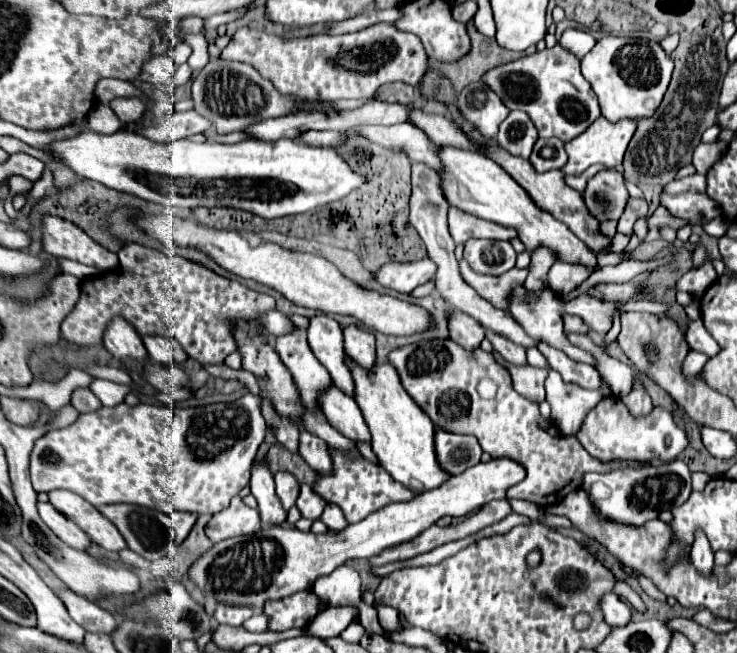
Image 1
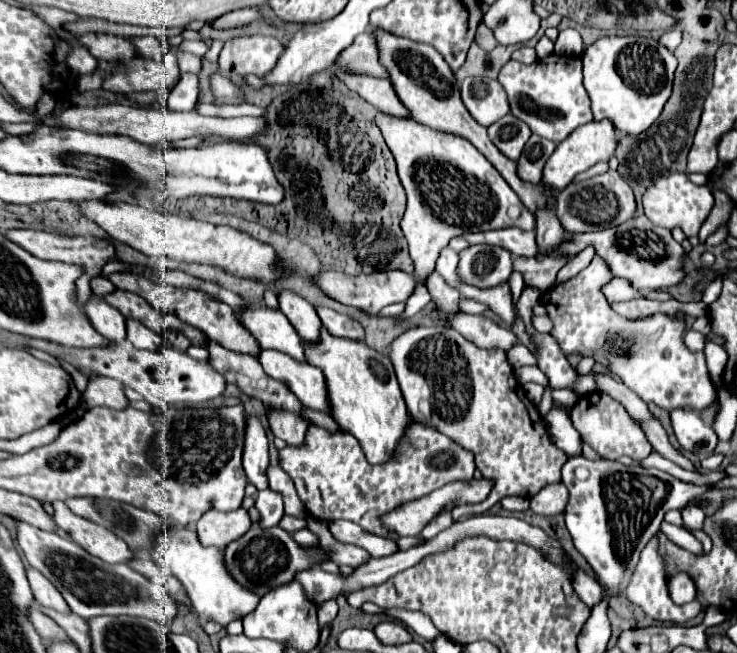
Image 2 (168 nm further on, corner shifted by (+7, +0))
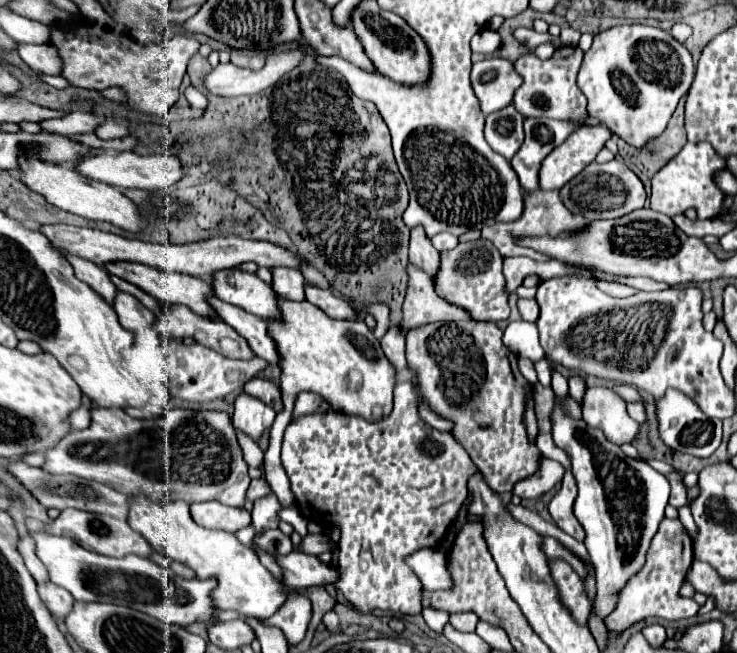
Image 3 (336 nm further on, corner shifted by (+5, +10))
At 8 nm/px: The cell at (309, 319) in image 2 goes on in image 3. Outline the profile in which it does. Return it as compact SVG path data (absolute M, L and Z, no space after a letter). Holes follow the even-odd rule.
M273 268L273 290L279 298L303 302L305 300L305 278L293 268Z

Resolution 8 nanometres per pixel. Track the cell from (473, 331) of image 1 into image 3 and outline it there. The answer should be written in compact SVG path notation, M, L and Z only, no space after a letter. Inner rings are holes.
M423 228L411 230L411 244L409 244L409 262L421 268L431 278L437 276L441 266L441 254L433 248L431 240L425 236Z

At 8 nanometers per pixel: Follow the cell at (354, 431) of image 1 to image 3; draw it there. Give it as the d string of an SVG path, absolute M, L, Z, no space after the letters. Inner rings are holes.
M217 296L211 298L211 306L219 312L225 324L235 328L235 332L239 332L239 336L249 342L251 350L259 358L267 360L269 364L279 364L279 350L275 340L269 336L265 320L259 320L259 316L243 312L241 308L235 308L231 304L223 304L223 300L219 300Z

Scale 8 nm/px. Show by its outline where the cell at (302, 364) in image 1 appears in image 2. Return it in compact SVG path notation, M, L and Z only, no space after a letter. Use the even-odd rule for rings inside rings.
M243 306L243 310L239 312L239 320L253 334L261 348L281 350L301 362L305 360L299 334L293 330L285 314L281 314L279 310L271 310L267 306L263 308Z

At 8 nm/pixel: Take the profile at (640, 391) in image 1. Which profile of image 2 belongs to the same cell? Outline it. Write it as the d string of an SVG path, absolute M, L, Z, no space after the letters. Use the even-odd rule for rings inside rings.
M595 256L593 262L581 270L577 276L571 280L553 286L553 290L545 290L541 296L541 304L547 310L547 316L553 322L553 330L549 332L557 344L561 346L561 352L565 356L569 354L579 354L579 356L591 356L595 362L603 364L611 374L619 376L621 382L637 392L645 402L653 402L663 410L673 410L673 408L691 408L695 412L703 412L711 404L717 402L717 392L711 382L707 364L705 364L705 354L703 352L691 352L685 342L685 320L679 316L667 316L667 314L651 314L649 318L639 318L639 320L627 320L621 318L617 312L611 310L607 304L605 296L601 294L601 286L611 280L611 272L603 258Z

